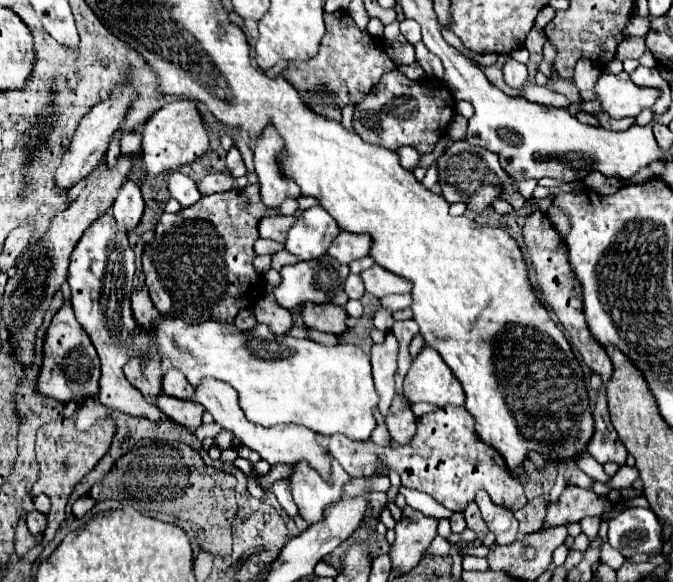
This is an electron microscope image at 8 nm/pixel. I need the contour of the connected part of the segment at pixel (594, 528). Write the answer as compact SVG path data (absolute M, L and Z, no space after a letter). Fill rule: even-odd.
M584 517L580 521L580 527L590 539L594 539L598 535L598 529L600 529L600 517Z

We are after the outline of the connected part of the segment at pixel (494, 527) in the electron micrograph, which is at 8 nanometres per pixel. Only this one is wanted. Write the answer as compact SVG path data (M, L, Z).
M478 491L474 501L480 507L482 519L486 521L488 529L496 535L496 543L498 545L512 543L518 533L518 521L514 517L514 513L506 507L496 507L496 503L492 503L492 499L486 491Z

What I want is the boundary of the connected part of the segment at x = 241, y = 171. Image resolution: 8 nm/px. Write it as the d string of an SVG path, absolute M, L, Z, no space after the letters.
M232 147L232 149L228 151L228 155L226 155L226 169L228 169L228 173L230 173L234 179L238 179L238 177L246 175L244 161L242 161L240 151L238 151L236 147Z

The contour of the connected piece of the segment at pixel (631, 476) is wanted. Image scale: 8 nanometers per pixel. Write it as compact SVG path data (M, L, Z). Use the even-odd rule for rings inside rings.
M624 465L624 467L618 469L618 473L616 473L614 477L610 477L608 487L620 491L620 489L632 487L632 483L634 483L636 479L638 479L638 471L636 471L636 467L628 467L628 465Z

